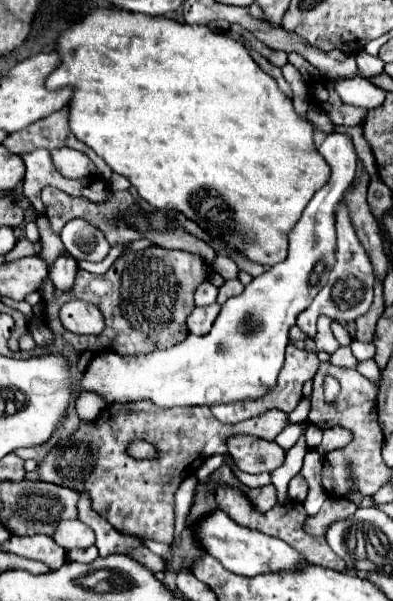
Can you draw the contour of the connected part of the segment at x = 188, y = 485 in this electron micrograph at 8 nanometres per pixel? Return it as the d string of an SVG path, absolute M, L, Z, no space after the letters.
M192 475L188 479L182 481L182 485L178 487L176 491L176 537L178 533L184 529L184 521L186 521L186 515L190 511L190 505L192 505L192 499L194 499L194 491L196 491L196 483L198 479Z

